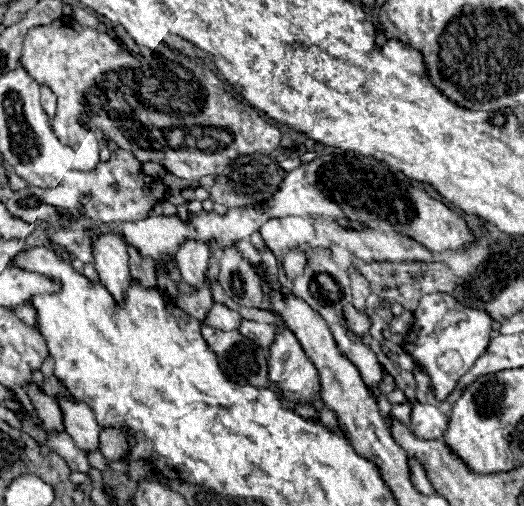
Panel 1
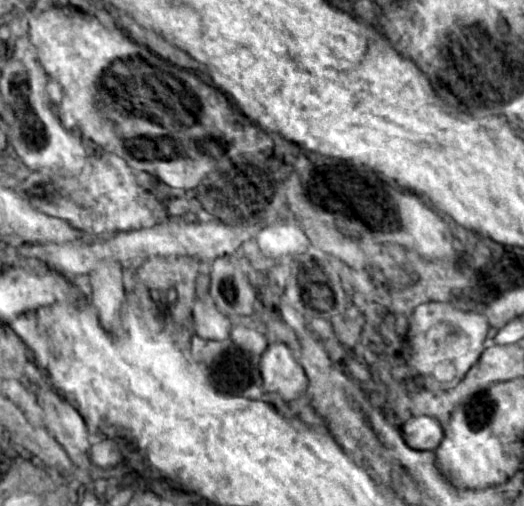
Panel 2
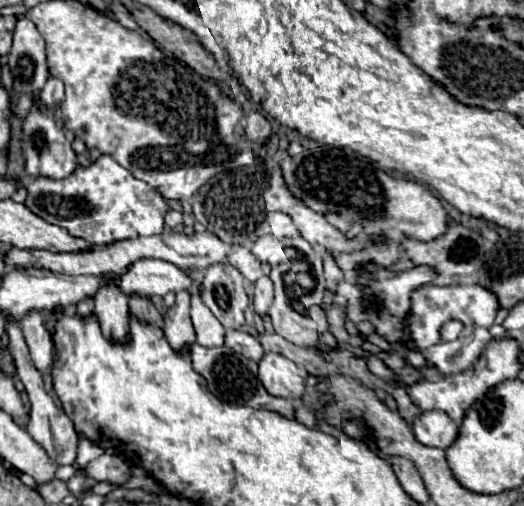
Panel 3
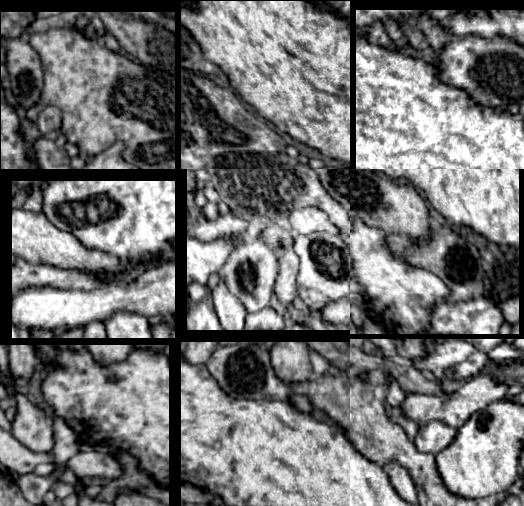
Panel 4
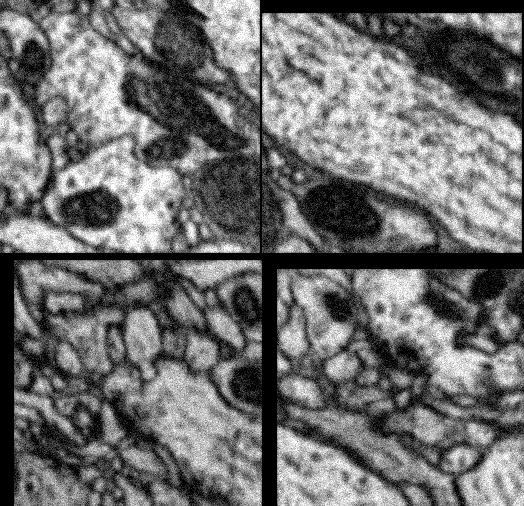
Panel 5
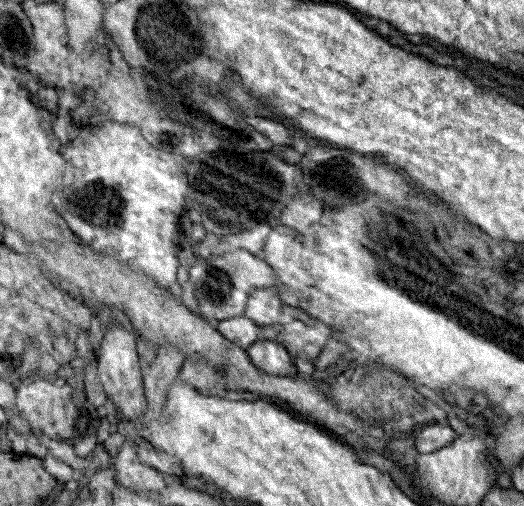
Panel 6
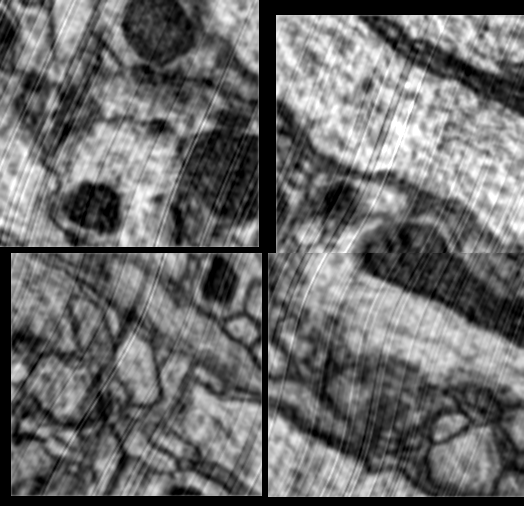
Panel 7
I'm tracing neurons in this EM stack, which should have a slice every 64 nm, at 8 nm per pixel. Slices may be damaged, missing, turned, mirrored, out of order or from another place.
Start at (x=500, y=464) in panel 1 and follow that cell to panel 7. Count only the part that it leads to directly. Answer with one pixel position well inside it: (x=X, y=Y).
(x=469, y=463)

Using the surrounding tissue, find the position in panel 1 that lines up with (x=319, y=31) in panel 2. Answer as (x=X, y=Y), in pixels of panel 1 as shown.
(x=326, y=20)

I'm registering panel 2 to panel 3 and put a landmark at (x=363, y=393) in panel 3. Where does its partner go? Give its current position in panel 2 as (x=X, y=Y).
(x=365, y=404)

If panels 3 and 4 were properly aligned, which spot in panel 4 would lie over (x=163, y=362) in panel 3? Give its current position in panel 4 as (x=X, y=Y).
(x=162, y=370)

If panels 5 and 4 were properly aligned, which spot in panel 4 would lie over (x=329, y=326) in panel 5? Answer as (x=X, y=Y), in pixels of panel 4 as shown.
(x=320, y=272)

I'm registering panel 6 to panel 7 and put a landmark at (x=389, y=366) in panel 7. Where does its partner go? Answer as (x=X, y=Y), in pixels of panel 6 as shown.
(x=388, y=373)

